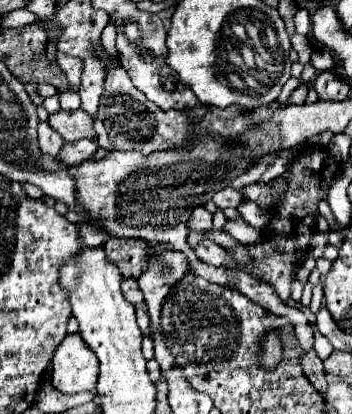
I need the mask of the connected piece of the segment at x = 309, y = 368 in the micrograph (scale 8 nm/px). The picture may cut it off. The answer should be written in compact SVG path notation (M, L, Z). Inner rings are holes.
M313 350L309 354L303 354L303 371L311 384L324 397L328 384L325 372L323 372L323 362L315 356Z

